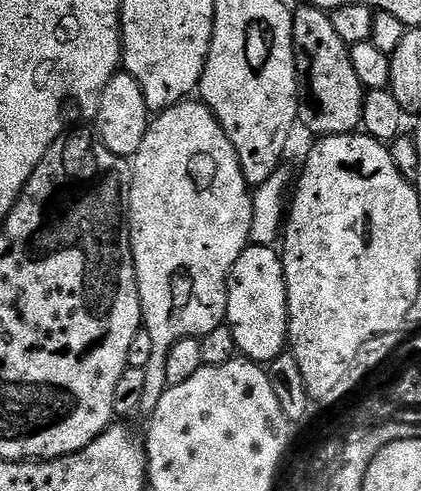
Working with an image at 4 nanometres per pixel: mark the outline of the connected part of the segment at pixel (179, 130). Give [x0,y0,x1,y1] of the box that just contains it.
[128,101,254,409]

